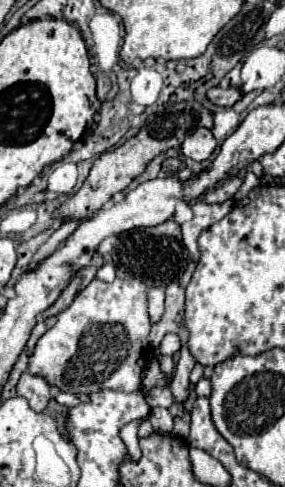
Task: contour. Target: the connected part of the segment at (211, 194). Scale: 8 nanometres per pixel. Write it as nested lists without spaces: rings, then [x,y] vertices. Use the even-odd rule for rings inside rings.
[[[232,176],[232,178],[224,180],[220,186],[212,188],[212,190],[208,190],[208,192],[204,194],[204,202],[216,204],[216,202],[226,202],[226,200],[234,198],[234,194],[238,192],[240,184],[242,184],[242,180],[240,180],[238,176]]]

